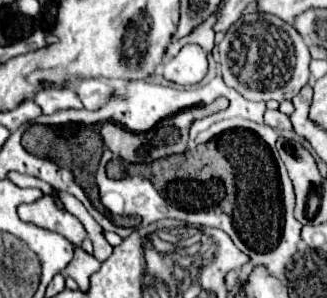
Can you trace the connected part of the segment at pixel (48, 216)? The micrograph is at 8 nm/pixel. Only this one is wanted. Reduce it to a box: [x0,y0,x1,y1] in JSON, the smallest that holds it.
[17,189,87,245]

